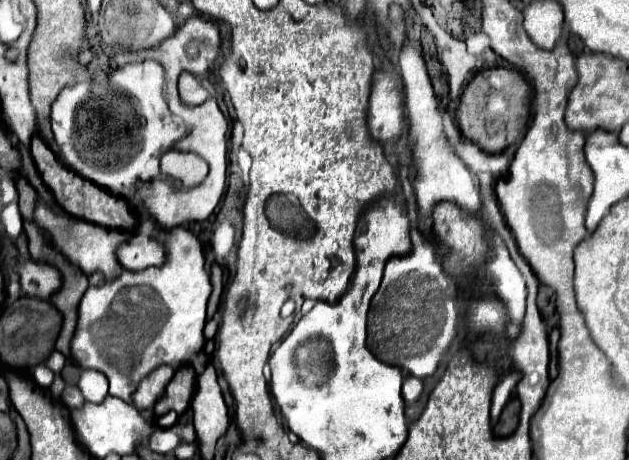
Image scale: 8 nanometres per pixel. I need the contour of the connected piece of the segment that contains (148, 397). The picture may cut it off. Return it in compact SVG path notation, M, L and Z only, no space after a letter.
M161 366L155 372L151 372L137 388L137 392L133 394L133 406L137 410L151 410L155 406L155 402L165 394L165 388L169 384L169 380L173 378L175 370L169 366Z

